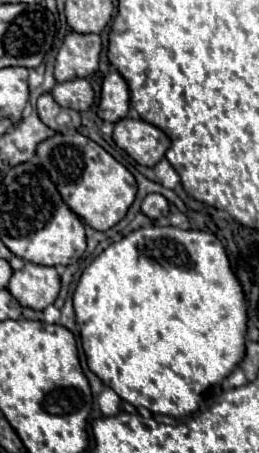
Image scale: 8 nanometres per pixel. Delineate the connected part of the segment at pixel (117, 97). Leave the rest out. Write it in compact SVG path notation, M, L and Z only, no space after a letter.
M111 71L101 87L101 101L99 101L99 117L109 123L117 123L119 119L127 117L129 111L129 85L121 73Z

